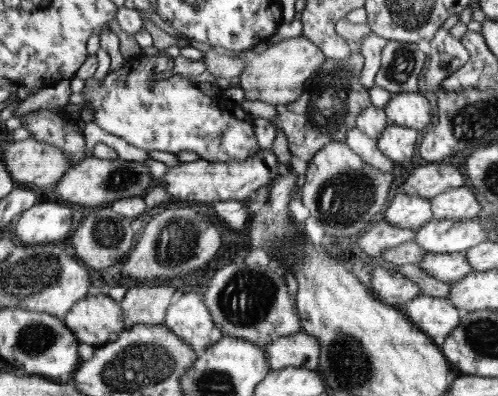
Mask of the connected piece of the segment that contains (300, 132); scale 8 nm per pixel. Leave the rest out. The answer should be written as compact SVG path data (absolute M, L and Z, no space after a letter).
M352 53L345 60L328 58L304 83L300 97L290 104L276 106L278 116L270 122L276 133L280 130L286 135L292 155L309 164L312 157L328 142L346 142L346 134L355 127L356 118L365 108L373 105L369 89L359 79L364 64L364 56L359 53Z

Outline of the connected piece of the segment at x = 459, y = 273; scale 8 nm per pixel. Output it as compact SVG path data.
M464 251L450 254L428 252L418 266L426 275L448 284L455 283L471 272Z

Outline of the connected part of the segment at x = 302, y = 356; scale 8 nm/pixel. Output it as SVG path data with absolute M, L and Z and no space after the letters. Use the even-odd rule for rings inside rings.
M303 331L290 336L280 337L265 347L267 358L271 362L271 370L280 370L288 366L317 370L320 360L318 340Z

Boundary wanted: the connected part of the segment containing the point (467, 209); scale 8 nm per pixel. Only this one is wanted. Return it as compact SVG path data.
M465 184L460 188L448 189L430 199L433 219L472 219L478 216L482 206L475 192Z

